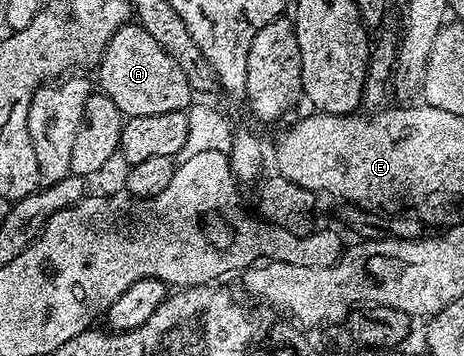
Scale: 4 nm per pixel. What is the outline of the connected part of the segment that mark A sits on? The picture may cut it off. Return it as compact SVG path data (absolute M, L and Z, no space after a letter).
M135 22L122 25L110 38L98 65L99 72L99 91L107 94L125 117L183 112L194 100L194 89L188 84L182 66Z

